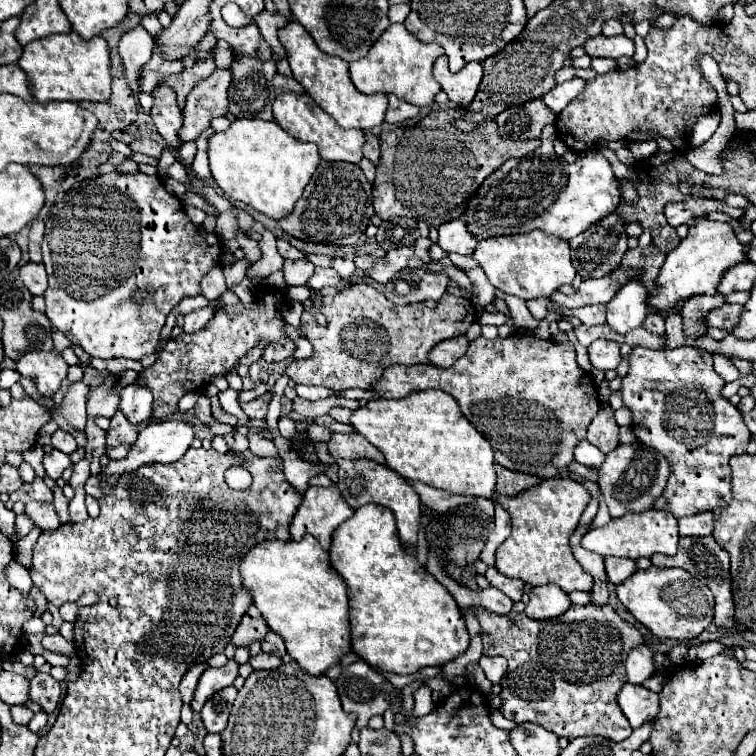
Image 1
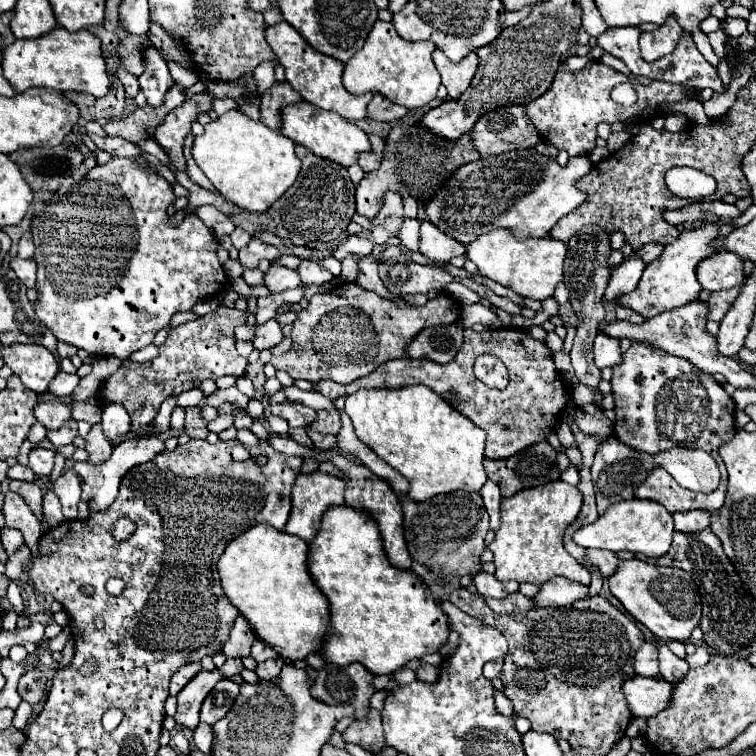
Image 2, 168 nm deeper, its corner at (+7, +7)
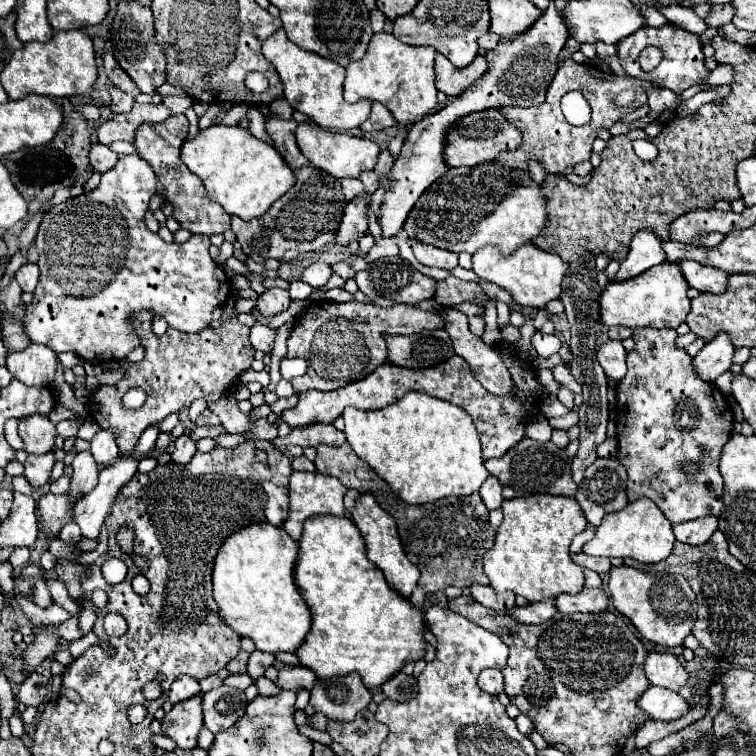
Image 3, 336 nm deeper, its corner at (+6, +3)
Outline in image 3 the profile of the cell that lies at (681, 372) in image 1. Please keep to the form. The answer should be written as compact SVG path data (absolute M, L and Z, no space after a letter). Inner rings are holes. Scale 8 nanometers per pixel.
M640 329L634 335L636 349L628 353L628 373L616 387L618 407L624 415L618 415L618 461L628 471L626 495L628 501L640 497L652 499L670 523L684 523L706 515L718 517L722 511L722 475L718 471L720 451L732 435L734 417L726 403L726 397L714 383L702 381L692 369L692 357L686 349L676 347L678 333L674 329ZM706 451L706 453L704 453ZM684 463L696 463L698 473L684 473ZM706 483L714 483L712 489Z

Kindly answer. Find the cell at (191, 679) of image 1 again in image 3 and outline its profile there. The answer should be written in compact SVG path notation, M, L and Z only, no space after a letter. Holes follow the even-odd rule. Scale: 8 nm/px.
M178 677L170 689L170 703L180 703L190 697L200 695L200 685L192 677Z

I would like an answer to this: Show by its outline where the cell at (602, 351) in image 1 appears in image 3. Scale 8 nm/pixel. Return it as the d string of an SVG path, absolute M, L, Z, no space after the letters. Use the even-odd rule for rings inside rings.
M606 341L596 351L596 357L608 377L620 381L626 375L626 349L620 341Z

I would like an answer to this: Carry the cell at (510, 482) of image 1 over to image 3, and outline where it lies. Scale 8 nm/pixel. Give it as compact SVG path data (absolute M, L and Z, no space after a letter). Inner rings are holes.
M524 437L518 445L514 445L514 449L510 449L500 459L484 461L490 475L498 477L498 481L502 483L504 499L514 499L514 497L524 497L524 495L574 497L576 483L572 479L570 463L572 463L572 459L568 457L566 449L556 447L552 441L540 443L540 441L534 441L534 439L528 439L528 437Z

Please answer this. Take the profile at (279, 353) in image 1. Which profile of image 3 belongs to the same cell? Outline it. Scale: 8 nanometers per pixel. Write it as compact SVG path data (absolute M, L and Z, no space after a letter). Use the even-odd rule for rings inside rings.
M254 323L254 327L250 329L250 343L254 349L262 351L262 353L270 353L274 347L274 337L276 331L262 325L262 323Z

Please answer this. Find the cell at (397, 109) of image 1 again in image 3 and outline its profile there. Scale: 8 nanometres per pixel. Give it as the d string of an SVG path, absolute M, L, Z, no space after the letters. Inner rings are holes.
M372 103L372 113L370 113L370 117L364 121L364 125L360 129L362 131L380 131L380 129L394 127L394 125L396 125L396 121L390 115L390 111L384 109L384 105Z

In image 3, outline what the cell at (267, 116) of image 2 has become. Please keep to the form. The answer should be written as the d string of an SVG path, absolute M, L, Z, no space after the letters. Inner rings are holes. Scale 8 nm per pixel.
M268 117L266 121L266 131L274 139L274 147L278 149L286 165L294 171L310 165L310 161L304 159L302 151L296 145L296 127L298 127L296 121L282 121L278 117Z

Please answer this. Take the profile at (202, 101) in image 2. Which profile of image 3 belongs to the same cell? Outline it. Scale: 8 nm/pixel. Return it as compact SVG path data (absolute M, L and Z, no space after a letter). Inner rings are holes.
M172 115L158 125L142 125L138 127L134 147L138 155L148 161L158 177L158 195L162 195L174 207L174 219L188 229L192 235L216 235L230 229L230 215L214 201L206 197L206 189L202 181L186 169L180 161L180 147L188 135L188 119L184 115Z

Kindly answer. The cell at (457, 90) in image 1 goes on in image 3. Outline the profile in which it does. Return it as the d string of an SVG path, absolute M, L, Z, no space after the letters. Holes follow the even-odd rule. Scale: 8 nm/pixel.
M438 53L438 57L436 57L436 69L438 69L436 89L446 93L448 97L460 97L486 71L486 67L488 67L488 63L482 55L478 55L468 67L458 69L444 55Z

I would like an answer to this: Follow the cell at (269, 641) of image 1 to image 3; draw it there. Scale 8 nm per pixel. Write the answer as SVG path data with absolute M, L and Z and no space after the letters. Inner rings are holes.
M254 651L248 659L248 675L256 681L260 677L264 677L266 667L270 667L274 663L274 655L272 653L262 653L262 651Z

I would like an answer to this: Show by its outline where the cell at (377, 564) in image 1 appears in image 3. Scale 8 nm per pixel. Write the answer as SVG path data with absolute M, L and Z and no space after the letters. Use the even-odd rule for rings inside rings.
M318 515L318 517L312 517L306 521L304 525L304 531L302 531L302 537L300 537L300 551L298 551L298 561L296 561L296 569L294 569L294 581L297 585L297 588L302 595L302 599L306 601L310 613L312 613L312 627L304 639L304 643L298 647L296 651L296 657L300 661L302 667L308 667L316 673L318 679L330 679L334 675L348 675L348 673L358 673L364 681L364 685L368 689L372 687L380 687L384 685L390 677L394 677L406 663L412 663L412 661L418 661L424 657L424 635L422 631L426 629L424 625L424 619L422 619L422 609L416 609L408 599L402 599L384 579L382 571L378 567L374 567L374 563L368 561L366 557L366 549L364 549L364 541L362 541L362 535L358 531L358 527L350 521L350 517L332 517L332 515Z

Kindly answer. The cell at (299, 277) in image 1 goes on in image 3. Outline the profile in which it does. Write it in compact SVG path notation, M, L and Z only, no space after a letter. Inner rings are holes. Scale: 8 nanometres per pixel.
M272 287L268 291L264 291L258 301L256 301L256 307L254 311L258 311L262 317L270 319L282 311L286 311L290 305L290 295L286 289L280 289L280 287Z

